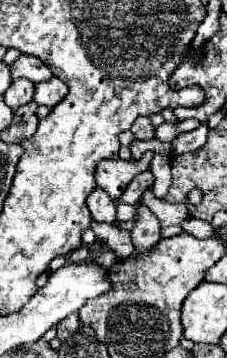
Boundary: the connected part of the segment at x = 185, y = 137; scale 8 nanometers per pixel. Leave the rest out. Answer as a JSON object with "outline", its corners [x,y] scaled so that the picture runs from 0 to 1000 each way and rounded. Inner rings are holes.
{"outline":[[[885,344],[868,360],[797,372],[771,394],[762,394],[762,433],[789,427],[824,427],[824,422],[868,422],[903,394],[912,394],[912,344]]]}

